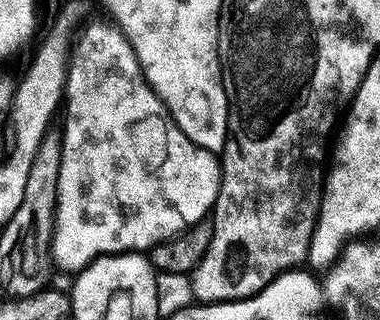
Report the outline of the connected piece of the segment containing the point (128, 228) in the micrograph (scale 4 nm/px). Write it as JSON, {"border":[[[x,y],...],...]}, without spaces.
{"border":[[[108,21],[109,23],[90,22],[75,35],[68,56],[68,71],[62,103],[64,130],[62,129],[60,140],[60,167],[58,168],[58,188],[56,189],[56,227],[52,230],[53,263],[59,269],[61,266],[64,270],[72,270],[71,272],[85,270],[97,259],[107,259],[113,255],[131,255],[133,252],[151,252],[158,246],[179,239],[184,231],[189,230],[193,224],[209,217],[220,191],[220,162],[217,157],[198,144],[191,142],[186,136],[186,132],[182,132],[182,128],[178,128],[175,120],[168,117],[168,110],[163,102],[148,85],[148,81],[144,79],[144,74],[140,70],[140,61],[137,60],[136,53],[132,51],[132,46],[123,30],[111,21]]]}

